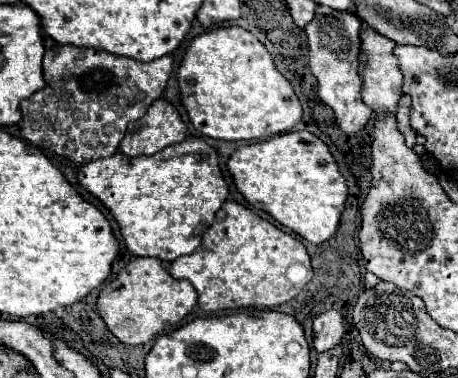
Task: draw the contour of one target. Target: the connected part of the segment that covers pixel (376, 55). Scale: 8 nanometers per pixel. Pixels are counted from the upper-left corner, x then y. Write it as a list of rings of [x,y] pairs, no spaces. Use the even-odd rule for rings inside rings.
[[[362,28],[362,80],[364,80],[364,102],[376,112],[378,120],[384,120],[388,116],[394,116],[398,110],[398,100],[402,96],[402,76],[398,70],[398,60],[392,54],[394,42],[384,38],[382,34],[368,32],[368,28]]]

